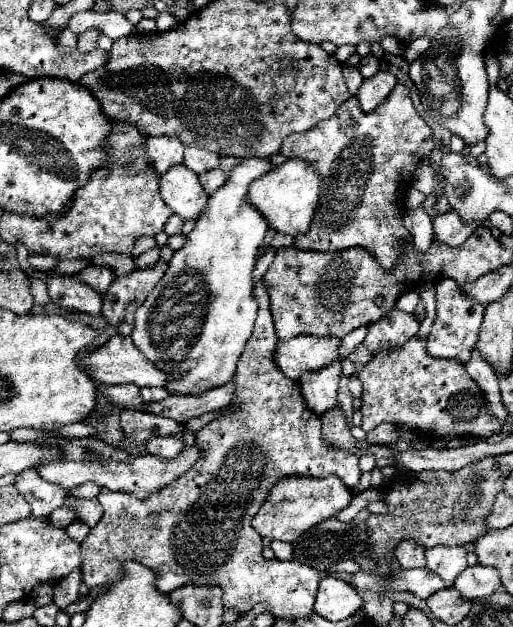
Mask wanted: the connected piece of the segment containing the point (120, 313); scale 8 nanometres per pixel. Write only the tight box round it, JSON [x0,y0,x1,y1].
[102,263,166,337]

